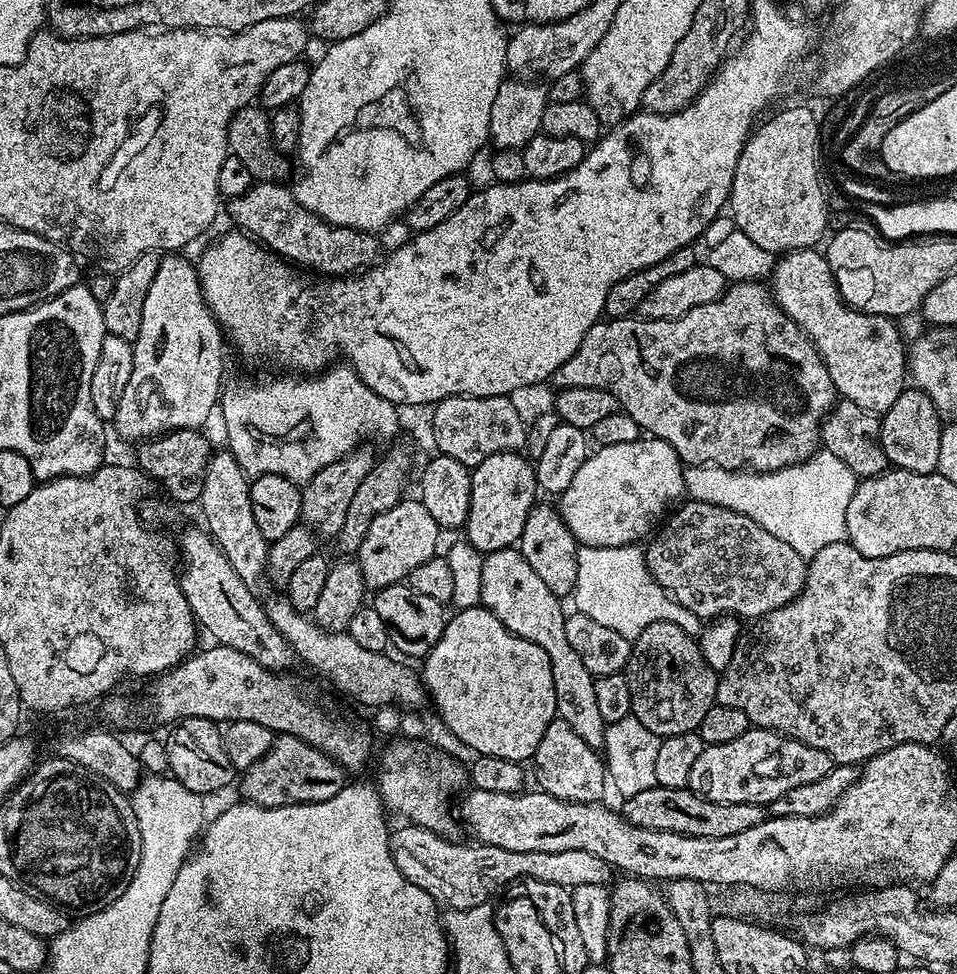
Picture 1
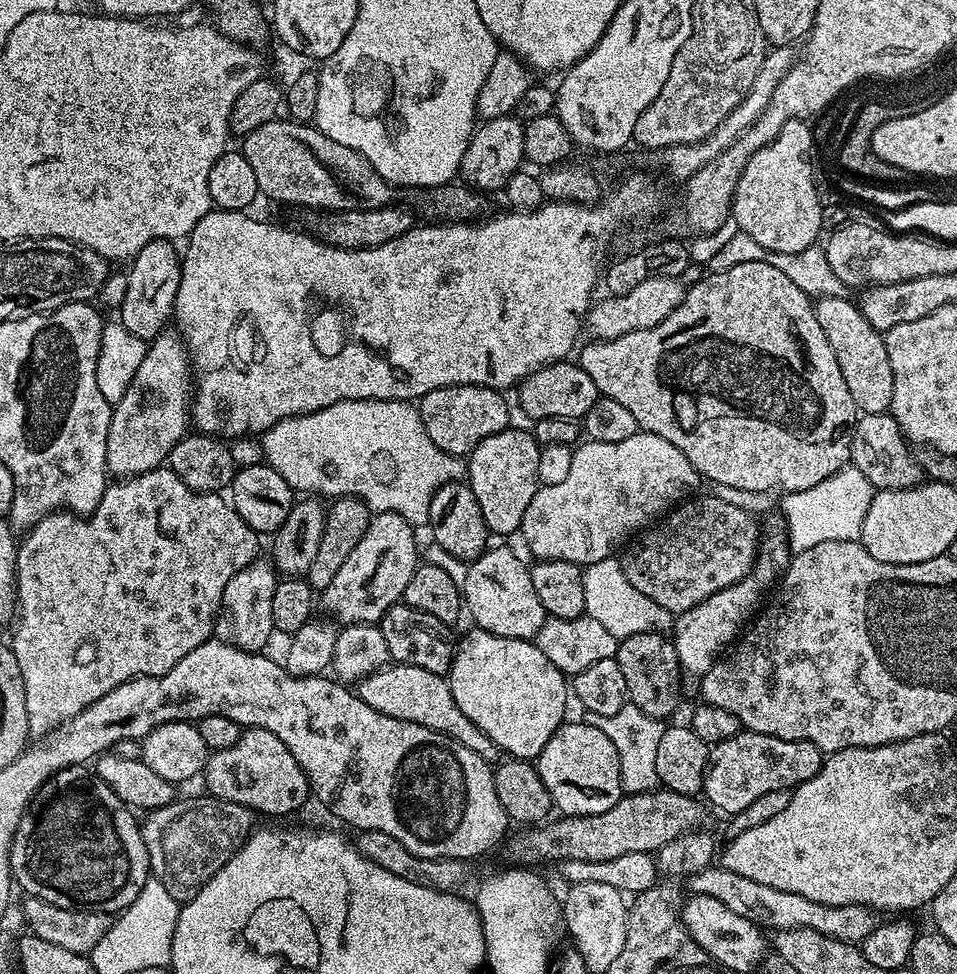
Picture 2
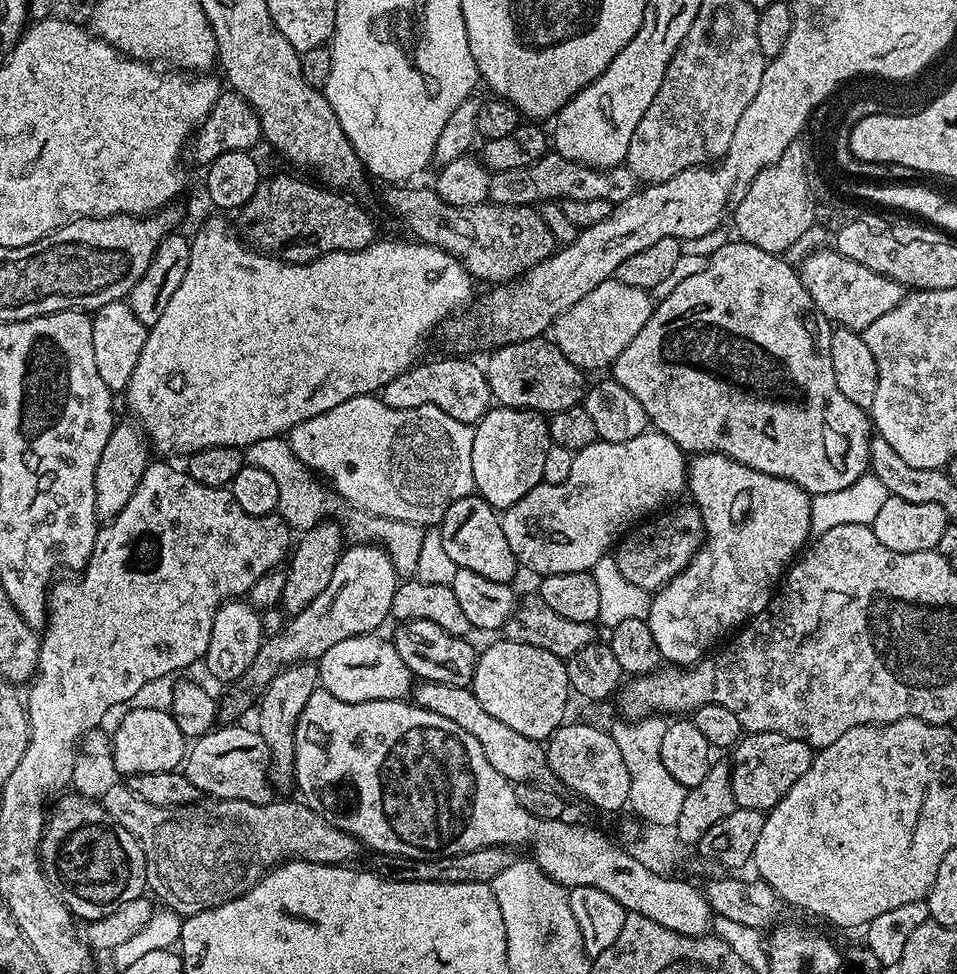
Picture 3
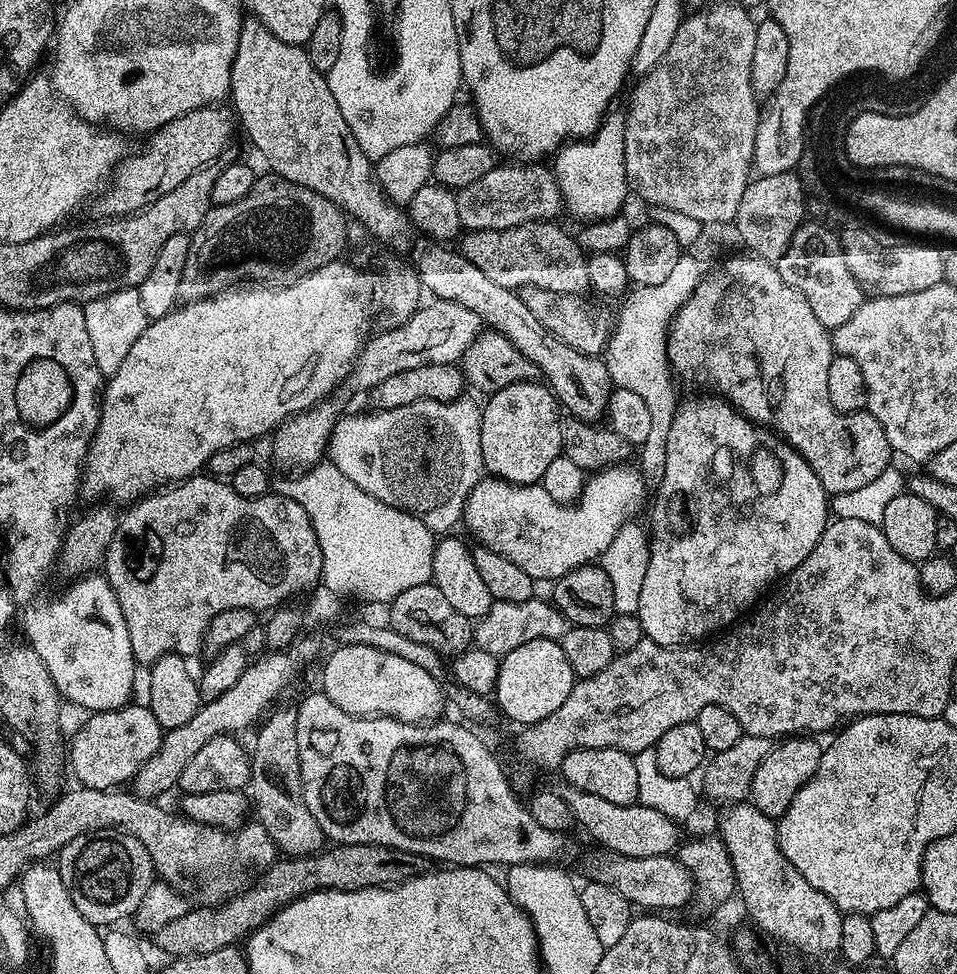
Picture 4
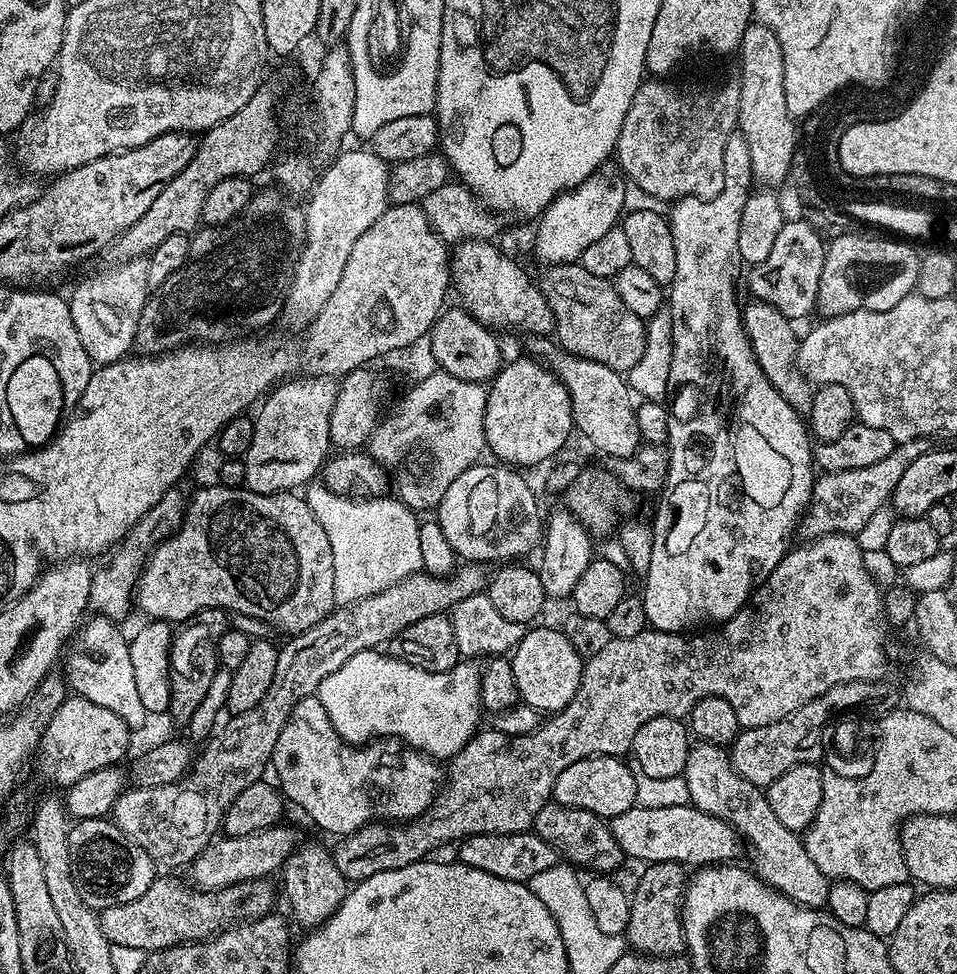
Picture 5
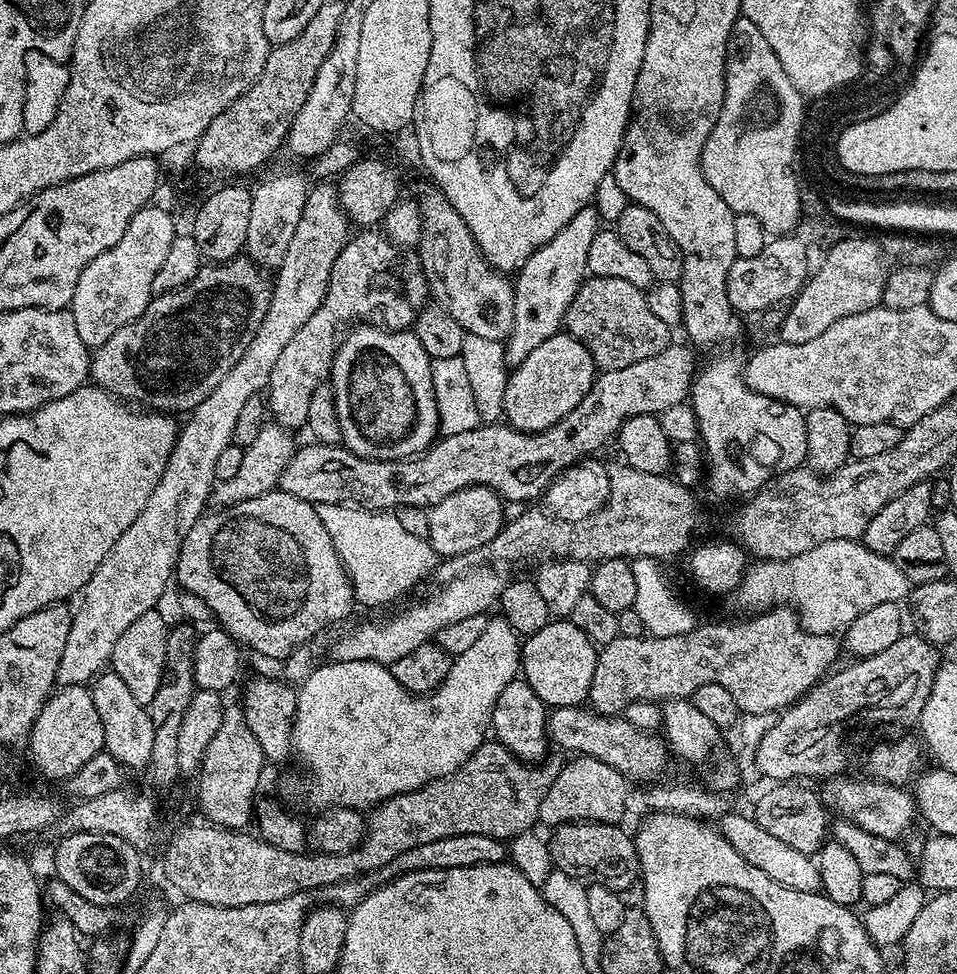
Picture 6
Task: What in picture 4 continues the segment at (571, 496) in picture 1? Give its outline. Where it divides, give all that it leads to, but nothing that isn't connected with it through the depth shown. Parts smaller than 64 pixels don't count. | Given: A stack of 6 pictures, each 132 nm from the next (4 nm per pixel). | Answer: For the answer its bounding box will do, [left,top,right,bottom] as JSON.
[464,462,646,582]

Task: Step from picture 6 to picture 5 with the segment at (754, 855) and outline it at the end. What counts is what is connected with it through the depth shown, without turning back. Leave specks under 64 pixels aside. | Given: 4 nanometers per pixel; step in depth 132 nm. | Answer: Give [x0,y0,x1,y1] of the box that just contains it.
[610,803,746,866]

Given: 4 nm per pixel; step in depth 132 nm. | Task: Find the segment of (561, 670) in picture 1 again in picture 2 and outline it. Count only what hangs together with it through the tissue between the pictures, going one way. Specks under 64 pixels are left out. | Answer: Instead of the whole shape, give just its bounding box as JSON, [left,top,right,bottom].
[461,546,548,639]

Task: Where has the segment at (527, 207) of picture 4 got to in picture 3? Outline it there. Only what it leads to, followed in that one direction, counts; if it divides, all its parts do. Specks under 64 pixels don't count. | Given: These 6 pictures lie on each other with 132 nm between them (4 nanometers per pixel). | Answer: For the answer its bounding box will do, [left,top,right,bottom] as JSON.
[488,150,638,206]

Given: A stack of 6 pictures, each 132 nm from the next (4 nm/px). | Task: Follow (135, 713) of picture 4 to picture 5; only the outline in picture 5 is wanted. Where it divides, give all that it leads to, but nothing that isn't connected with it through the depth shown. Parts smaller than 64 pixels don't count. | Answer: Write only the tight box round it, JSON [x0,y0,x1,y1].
[38,695,130,790]

